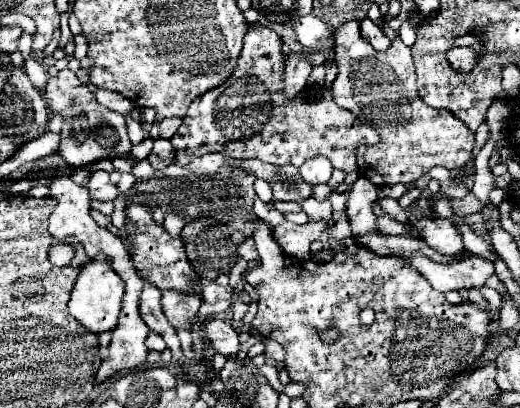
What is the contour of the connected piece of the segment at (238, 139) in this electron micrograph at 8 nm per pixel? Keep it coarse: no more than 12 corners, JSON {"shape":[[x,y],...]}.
{"shape":[[251,25],[233,75],[171,137],[355,173],[379,141],[333,101],[283,97],[283,41]]}

